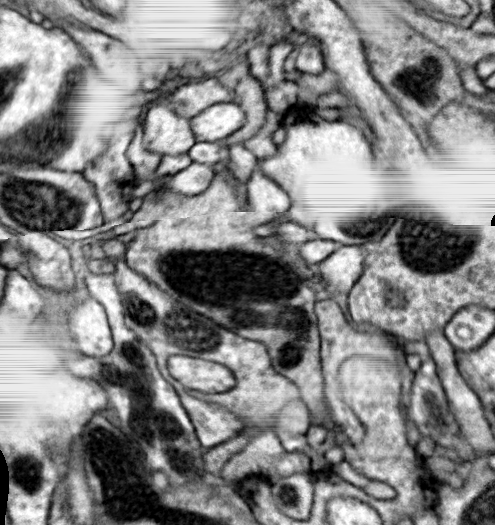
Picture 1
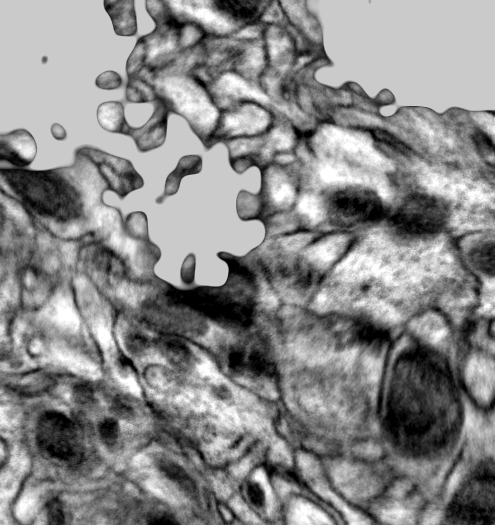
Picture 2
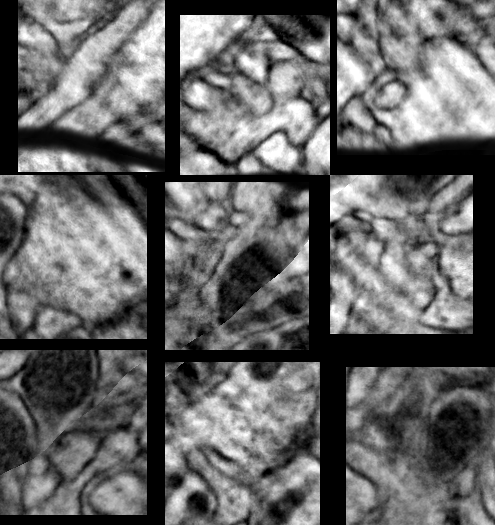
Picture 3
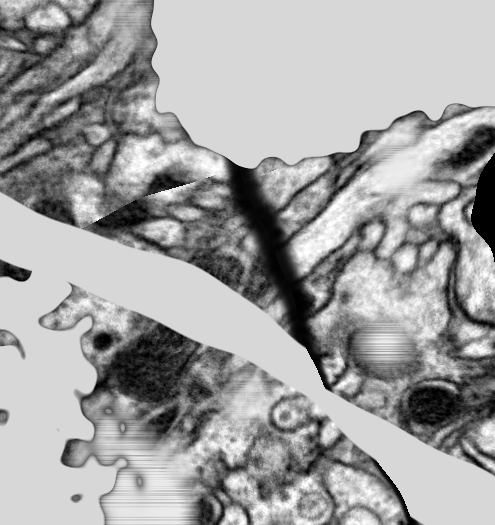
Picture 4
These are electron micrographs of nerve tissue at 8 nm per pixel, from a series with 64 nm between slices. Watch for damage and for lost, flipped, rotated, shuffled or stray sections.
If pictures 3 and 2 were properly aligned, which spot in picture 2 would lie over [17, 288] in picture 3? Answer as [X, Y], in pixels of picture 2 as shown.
[467, 293]

